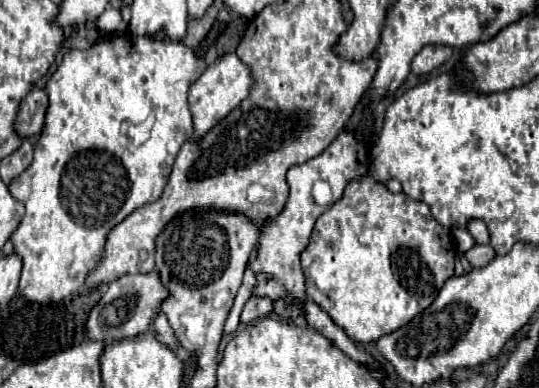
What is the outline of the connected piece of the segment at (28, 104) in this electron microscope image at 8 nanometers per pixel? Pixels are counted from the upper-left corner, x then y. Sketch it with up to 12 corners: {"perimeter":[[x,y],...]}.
{"perimeter":[[34,87],[20,105],[16,131],[40,135],[48,95]]}

